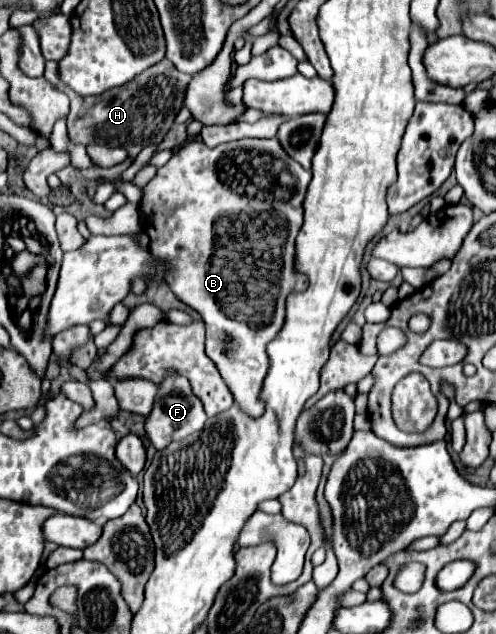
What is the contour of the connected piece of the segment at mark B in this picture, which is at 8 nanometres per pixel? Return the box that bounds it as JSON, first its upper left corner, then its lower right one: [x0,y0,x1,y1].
[139,137,311,417]

